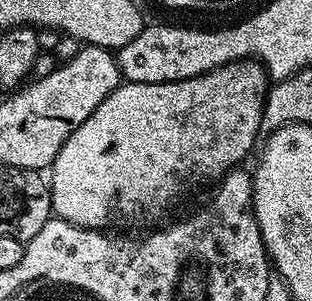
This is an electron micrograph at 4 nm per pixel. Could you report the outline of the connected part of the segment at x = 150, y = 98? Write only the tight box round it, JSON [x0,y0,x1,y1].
[50,59,270,229]

